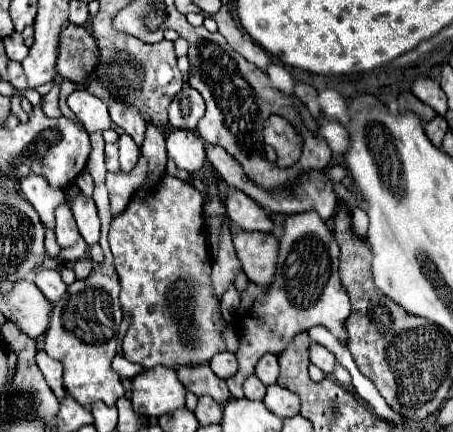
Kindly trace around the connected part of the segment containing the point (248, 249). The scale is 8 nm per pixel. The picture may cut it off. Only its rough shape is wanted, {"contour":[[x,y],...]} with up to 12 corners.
{"contour":[[235,231],[233,245],[249,281],[267,285],[277,263],[271,233]]}

